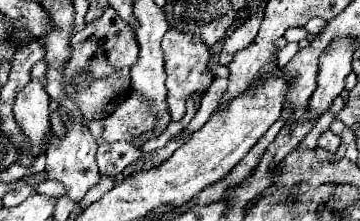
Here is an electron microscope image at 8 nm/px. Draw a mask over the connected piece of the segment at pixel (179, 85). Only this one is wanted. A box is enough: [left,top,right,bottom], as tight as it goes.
[163,29,215,121]

